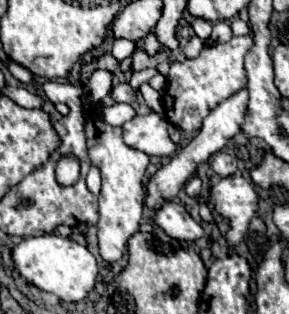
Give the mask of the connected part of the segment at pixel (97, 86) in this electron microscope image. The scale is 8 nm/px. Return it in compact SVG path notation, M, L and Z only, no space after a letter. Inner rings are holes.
M96 70L90 76L90 82L84 86L84 92L90 98L90 102L100 102L104 100L104 96L108 96L110 88L112 88L112 73L106 70Z

